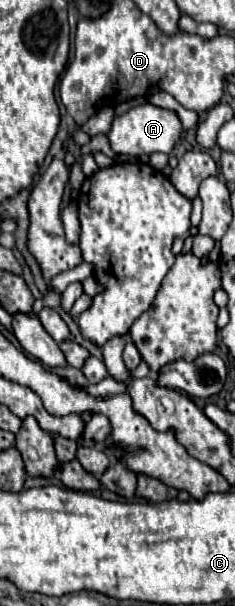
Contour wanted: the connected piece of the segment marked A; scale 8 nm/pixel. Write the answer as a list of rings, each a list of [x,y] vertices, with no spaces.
[[[144,103],[144,105],[132,107],[128,113],[116,117],[112,121],[112,129],[108,133],[108,139],[110,139],[114,153],[140,157],[140,155],[150,155],[154,151],[170,153],[178,145],[182,131],[184,131],[184,127],[182,127],[182,123],[174,111],[156,107],[152,103]]]

